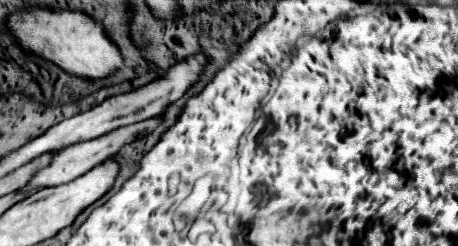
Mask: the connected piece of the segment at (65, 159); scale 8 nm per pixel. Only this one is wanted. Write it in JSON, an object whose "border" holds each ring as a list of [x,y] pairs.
{"border":[[[159,116],[153,118],[153,120],[145,120],[145,122],[139,122],[139,124],[133,124],[133,126],[125,126],[125,128],[117,128],[113,134],[105,134],[105,136],[99,136],[97,140],[87,140],[85,144],[75,144],[73,148],[65,148],[61,152],[57,152],[53,156],[53,162],[39,170],[27,186],[21,188],[21,192],[29,192],[29,190],[41,190],[41,188],[51,188],[51,186],[59,186],[59,184],[67,184],[67,182],[73,182],[77,180],[79,176],[83,176],[85,172],[93,170],[95,166],[103,164],[109,156],[113,156],[113,152],[117,152],[117,148],[121,148],[121,144],[127,144],[129,140],[133,140],[133,136],[141,136],[141,132],[149,132],[149,128],[153,128],[153,124],[159,124]]]}

